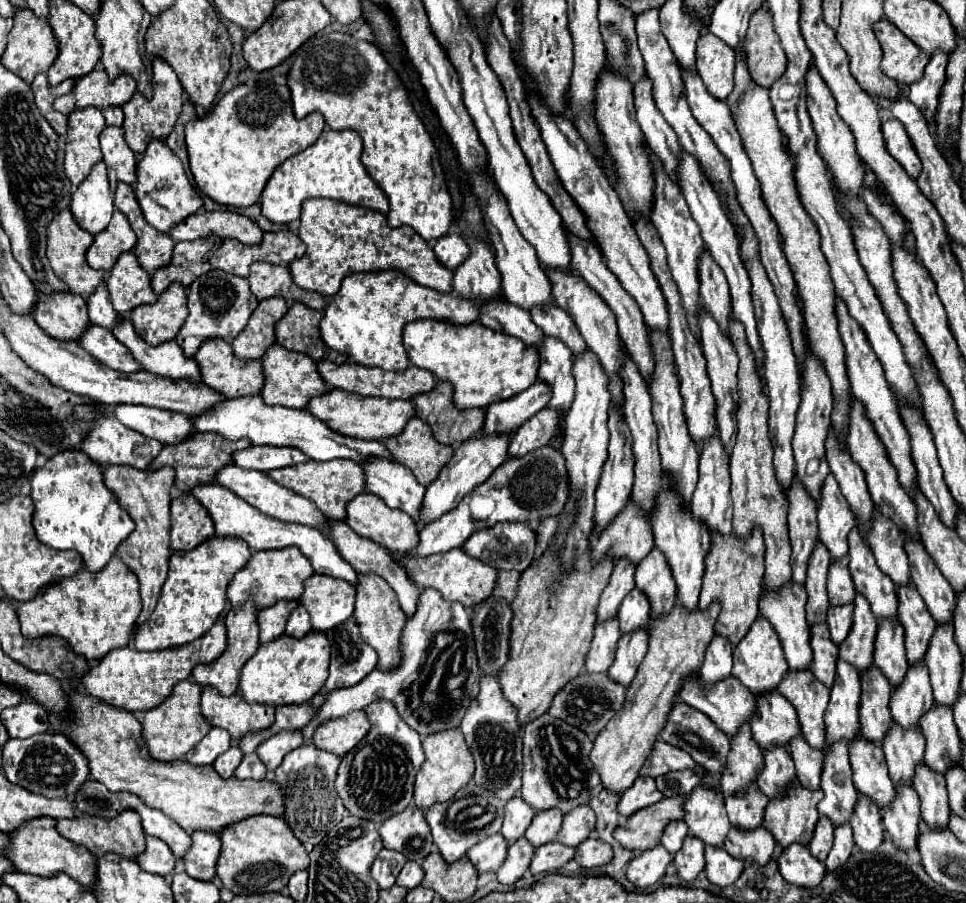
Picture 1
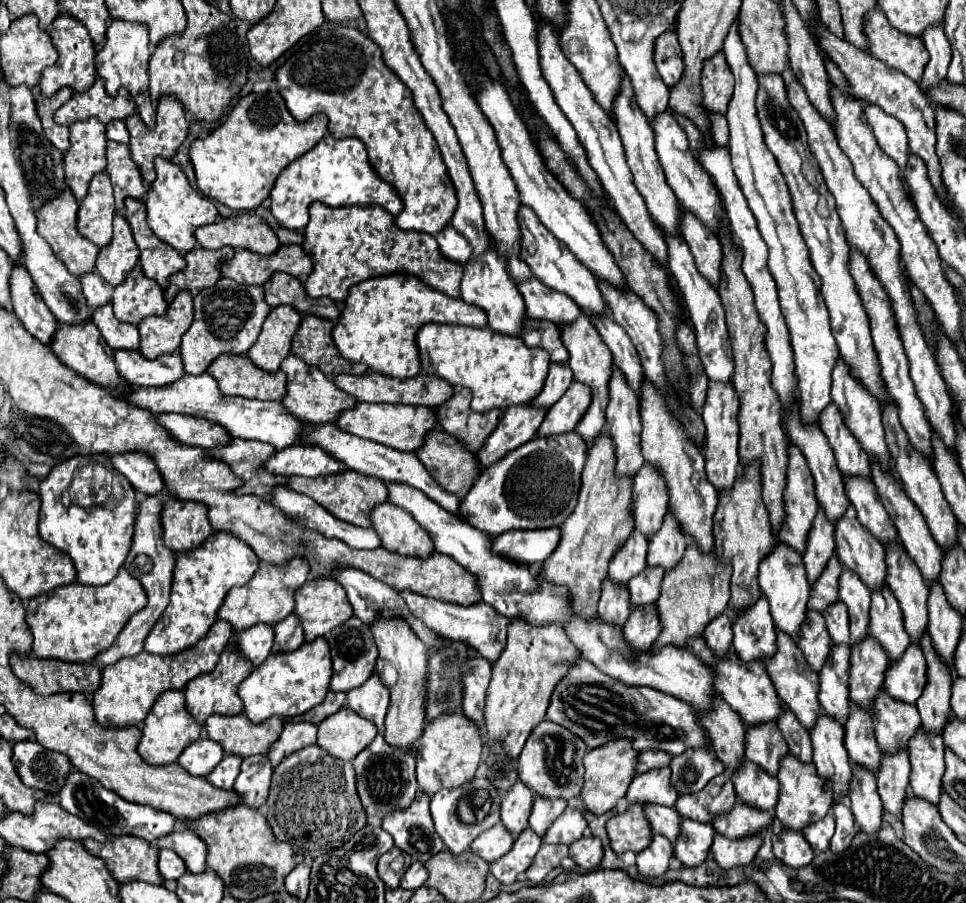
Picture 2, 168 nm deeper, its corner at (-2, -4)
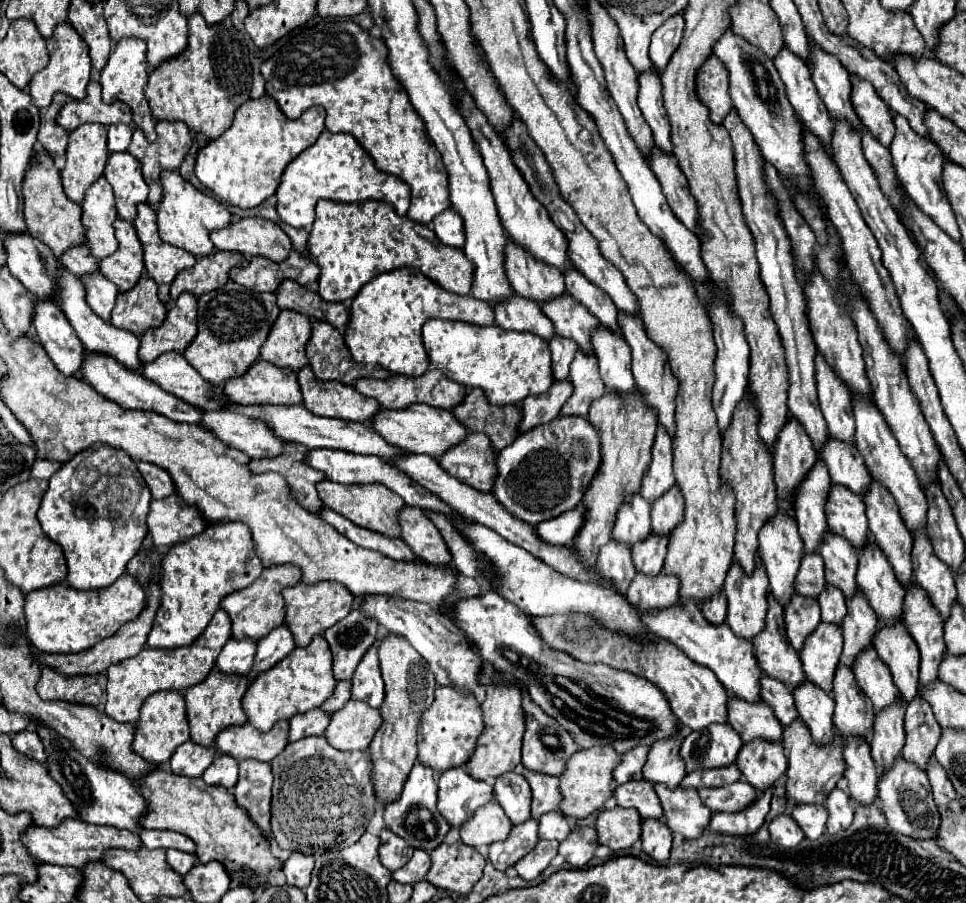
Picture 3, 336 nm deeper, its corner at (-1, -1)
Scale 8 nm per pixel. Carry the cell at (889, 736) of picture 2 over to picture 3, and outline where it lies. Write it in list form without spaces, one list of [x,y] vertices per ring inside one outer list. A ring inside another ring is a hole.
[[[870,648],[868,656],[862,656],[858,664],[854,664],[852,672],[862,692],[872,700],[876,714],[902,698],[898,688],[892,682],[890,670],[882,664],[882,660],[878,660],[878,654],[874,652],[874,648]]]

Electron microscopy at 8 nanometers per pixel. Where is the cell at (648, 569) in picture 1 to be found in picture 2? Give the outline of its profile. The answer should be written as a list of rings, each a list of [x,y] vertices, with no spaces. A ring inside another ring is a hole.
[[[667,513],[659,531],[649,539],[647,563],[661,565],[663,569],[673,569],[681,561],[685,549],[687,549],[687,537],[681,531],[675,515]]]

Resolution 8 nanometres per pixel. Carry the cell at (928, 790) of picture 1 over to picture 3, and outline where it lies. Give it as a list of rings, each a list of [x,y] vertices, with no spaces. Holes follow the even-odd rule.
[[[916,696],[908,704],[904,728],[906,728],[906,744],[902,750],[902,758],[916,764],[920,770],[926,770],[938,746],[942,728],[934,720],[932,708],[922,696]]]

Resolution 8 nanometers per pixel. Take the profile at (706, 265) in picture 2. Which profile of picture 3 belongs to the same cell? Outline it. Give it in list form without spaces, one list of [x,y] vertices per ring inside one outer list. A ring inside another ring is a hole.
[[[654,148],[650,168],[658,178],[658,182],[662,186],[662,192],[664,192],[674,216],[688,230],[692,230],[698,236],[704,236],[704,228],[700,226],[698,204],[696,204],[694,196],[690,194],[688,180],[682,174],[682,170],[678,168],[678,162],[674,160],[674,156],[666,156],[658,148]]]

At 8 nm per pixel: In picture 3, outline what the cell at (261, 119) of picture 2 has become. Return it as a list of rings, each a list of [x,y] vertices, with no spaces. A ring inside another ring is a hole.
[[[264,94],[258,100],[248,100],[236,110],[232,126],[220,138],[210,140],[204,148],[200,148],[200,152],[196,156],[196,168],[194,168],[196,178],[206,188],[210,188],[218,198],[222,198],[234,206],[240,206],[240,208],[254,208],[276,192],[280,176],[282,176],[284,168],[288,166],[288,162],[292,162],[302,150],[306,150],[308,146],[312,146],[318,140],[320,132],[324,130],[324,118],[326,118],[326,112],[322,106],[308,108],[300,118],[290,120],[282,114],[276,100],[268,94]]]

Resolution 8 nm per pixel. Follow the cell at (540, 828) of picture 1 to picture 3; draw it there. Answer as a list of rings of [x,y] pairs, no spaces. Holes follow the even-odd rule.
[[[526,768],[520,772],[532,788],[532,818],[540,820],[542,814],[558,810],[558,804],[562,802],[560,780],[554,776],[542,776],[538,772],[526,772]]]

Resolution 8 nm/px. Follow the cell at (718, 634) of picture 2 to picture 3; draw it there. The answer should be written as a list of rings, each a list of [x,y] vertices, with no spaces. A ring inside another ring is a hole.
[[[720,592],[714,600],[706,600],[706,604],[702,604],[702,614],[704,614],[704,618],[710,622],[710,624],[714,624],[714,626],[720,626],[720,624],[724,624],[724,620],[726,620],[726,596]]]

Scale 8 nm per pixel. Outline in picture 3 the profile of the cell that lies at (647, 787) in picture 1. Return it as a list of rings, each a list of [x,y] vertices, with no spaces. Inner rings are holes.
[[[680,732],[672,740],[660,740],[658,744],[652,744],[648,752],[648,760],[642,768],[644,780],[652,784],[664,784],[670,790],[678,788],[682,778],[686,776],[682,768],[682,760],[678,760],[678,748],[684,738],[684,732]]]

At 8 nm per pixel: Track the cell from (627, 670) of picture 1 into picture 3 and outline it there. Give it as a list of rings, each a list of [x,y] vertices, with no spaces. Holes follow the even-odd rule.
[[[662,572],[654,578],[636,574],[634,584],[630,584],[626,600],[638,612],[652,612],[652,610],[666,610],[678,600],[678,580],[670,580],[662,576]]]

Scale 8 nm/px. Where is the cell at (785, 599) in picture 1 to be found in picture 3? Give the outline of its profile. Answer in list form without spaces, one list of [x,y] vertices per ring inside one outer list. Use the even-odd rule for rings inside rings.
[[[776,514],[770,522],[764,524],[764,528],[760,530],[760,546],[758,546],[758,556],[766,568],[768,580],[770,580],[770,592],[774,596],[774,600],[780,606],[788,606],[792,596],[794,596],[794,580],[804,556],[804,544],[802,538],[798,534],[798,526],[794,524],[792,518],[784,516],[784,514]]]

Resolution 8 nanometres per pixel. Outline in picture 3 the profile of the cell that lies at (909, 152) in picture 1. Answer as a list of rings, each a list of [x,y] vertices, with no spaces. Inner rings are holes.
[[[852,76],[852,84],[854,84],[852,100],[858,118],[862,120],[862,124],[866,124],[866,130],[874,132],[874,136],[882,146],[890,148],[896,134],[896,124],[894,124],[894,116],[890,114],[890,108],[882,104],[882,98],[864,80],[854,80]]]

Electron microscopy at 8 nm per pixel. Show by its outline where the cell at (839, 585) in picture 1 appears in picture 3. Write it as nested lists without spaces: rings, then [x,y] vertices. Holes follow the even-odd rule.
[[[820,554],[814,556],[804,556],[802,558],[802,568],[798,570],[798,580],[796,580],[796,592],[800,596],[810,596],[818,598],[826,588],[826,578],[824,578],[824,558]]]

